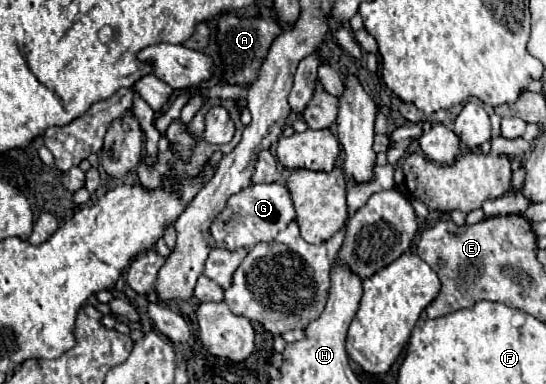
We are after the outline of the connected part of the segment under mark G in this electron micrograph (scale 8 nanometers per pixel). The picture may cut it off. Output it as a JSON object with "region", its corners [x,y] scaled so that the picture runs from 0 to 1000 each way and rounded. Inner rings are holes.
{"region":[[[485,477],[485,482],[456,482],[438,508],[427,508],[416,523],[416,539],[394,565],[394,581],[386,586],[386,617],[394,622],[397,643],[434,648],[449,643],[460,648],[474,628],[496,628],[504,612],[526,591],[540,570],[540,544],[533,523],[533,503],[522,482],[511,477]]]}

